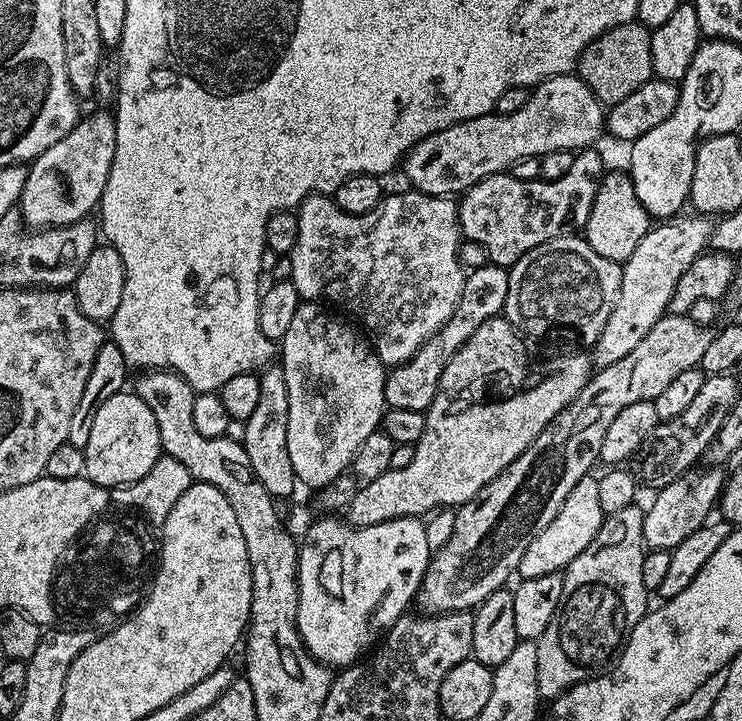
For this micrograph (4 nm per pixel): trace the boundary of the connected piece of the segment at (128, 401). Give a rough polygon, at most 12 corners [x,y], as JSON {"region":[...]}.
{"region":[[132,390],[98,406],[84,476],[109,490],[162,455],[158,422]]}

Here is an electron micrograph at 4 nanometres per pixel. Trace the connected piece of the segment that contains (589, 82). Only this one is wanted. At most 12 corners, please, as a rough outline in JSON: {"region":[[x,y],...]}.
{"region":[[606,29],[582,50],[578,75],[611,106],[653,79],[651,31]]}

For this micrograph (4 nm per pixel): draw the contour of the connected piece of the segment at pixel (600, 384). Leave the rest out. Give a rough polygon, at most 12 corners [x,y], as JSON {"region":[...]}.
{"region":[[665,314],[593,371],[455,509],[415,603],[467,612],[599,461],[625,406],[697,367],[712,328]]}

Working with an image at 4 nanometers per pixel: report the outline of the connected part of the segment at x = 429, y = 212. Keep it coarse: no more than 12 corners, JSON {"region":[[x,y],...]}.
{"region":[[457,201],[296,212],[291,281],[405,364],[462,298]]}

